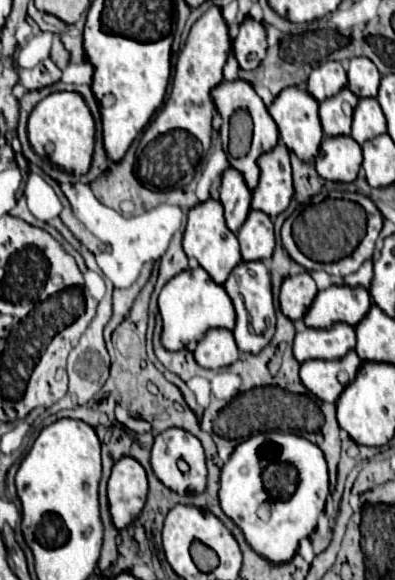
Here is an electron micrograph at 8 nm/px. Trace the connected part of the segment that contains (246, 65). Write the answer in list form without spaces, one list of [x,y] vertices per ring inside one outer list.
[[[245,19],[241,23],[239,35],[233,41],[233,53],[241,69],[257,69],[259,63],[265,59],[267,41],[265,41],[265,29],[263,23],[257,23],[253,19]]]

